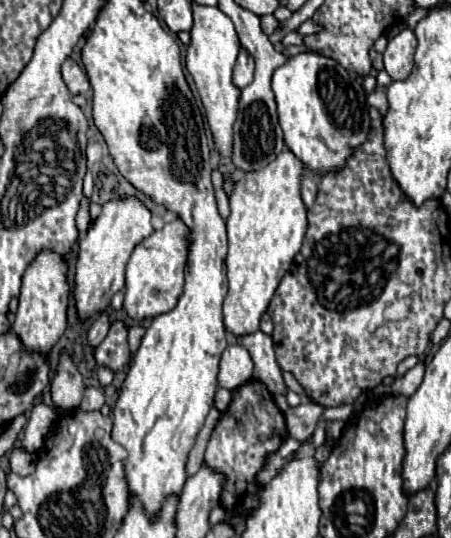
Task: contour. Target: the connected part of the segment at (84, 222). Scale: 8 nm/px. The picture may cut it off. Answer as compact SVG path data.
M83 197L80 203L80 209L76 217L76 226L79 232L86 232L91 224L91 217L89 213L89 207L91 199Z

